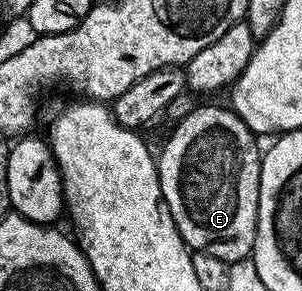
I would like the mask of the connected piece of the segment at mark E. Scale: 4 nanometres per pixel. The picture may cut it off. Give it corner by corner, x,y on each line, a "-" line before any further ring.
228,106
225,107
197,107
194,111
189,111
177,123
177,128
169,135
169,140
161,147
161,155
156,156
157,176
161,192
165,198
167,209
177,226
177,232
181,234
181,239
190,252
219,257
224,263
238,263
241,259
248,259
252,256
255,245
255,233
257,232
257,214
259,213
259,177
261,176
261,156
262,148
257,148
258,140
255,138
249,126
241,120
235,112

